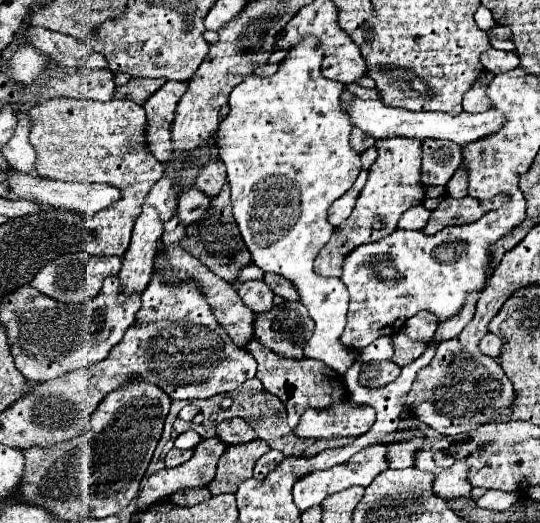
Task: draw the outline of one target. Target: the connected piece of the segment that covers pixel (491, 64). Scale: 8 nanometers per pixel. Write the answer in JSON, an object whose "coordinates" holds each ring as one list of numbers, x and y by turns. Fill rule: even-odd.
{"coordinates":[[488,49,482,53,480,57,482,65,486,71,492,71,492,73,506,73,506,71,512,71,520,65,520,59,516,53,508,53,508,51,498,51,498,49]]}

